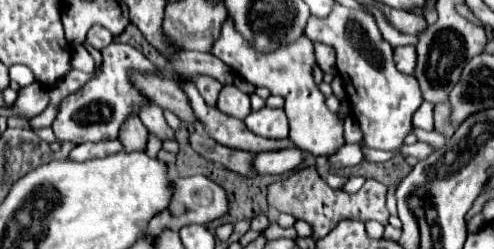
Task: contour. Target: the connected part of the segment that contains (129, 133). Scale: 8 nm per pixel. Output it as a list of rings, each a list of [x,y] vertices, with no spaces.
[[[128,118],[122,128],[120,128],[120,138],[118,138],[124,146],[126,152],[136,152],[136,150],[146,150],[148,144],[148,130],[146,126],[140,122],[140,118]]]

